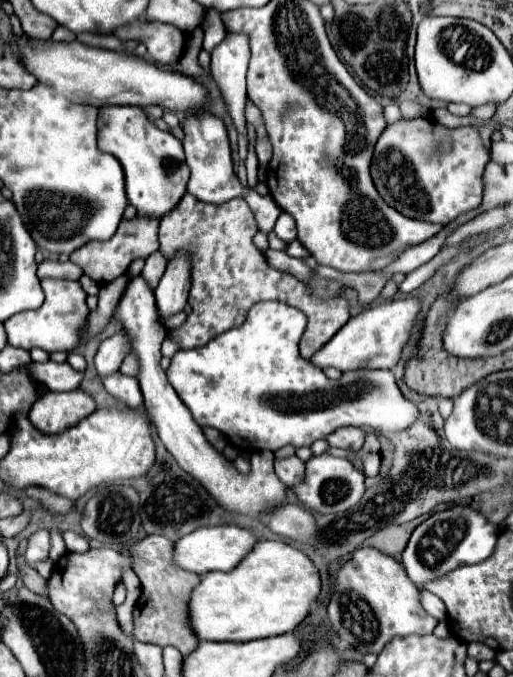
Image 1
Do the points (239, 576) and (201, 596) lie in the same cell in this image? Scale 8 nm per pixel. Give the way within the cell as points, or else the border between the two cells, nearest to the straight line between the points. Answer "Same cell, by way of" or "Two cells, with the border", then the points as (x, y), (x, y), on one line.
Same cell, by way of (222, 592)

